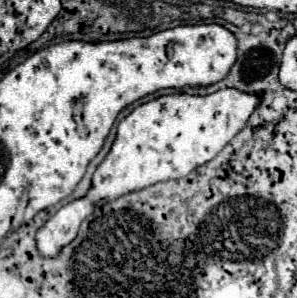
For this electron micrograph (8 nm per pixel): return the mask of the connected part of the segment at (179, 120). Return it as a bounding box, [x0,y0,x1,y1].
[36,88,258,258]

